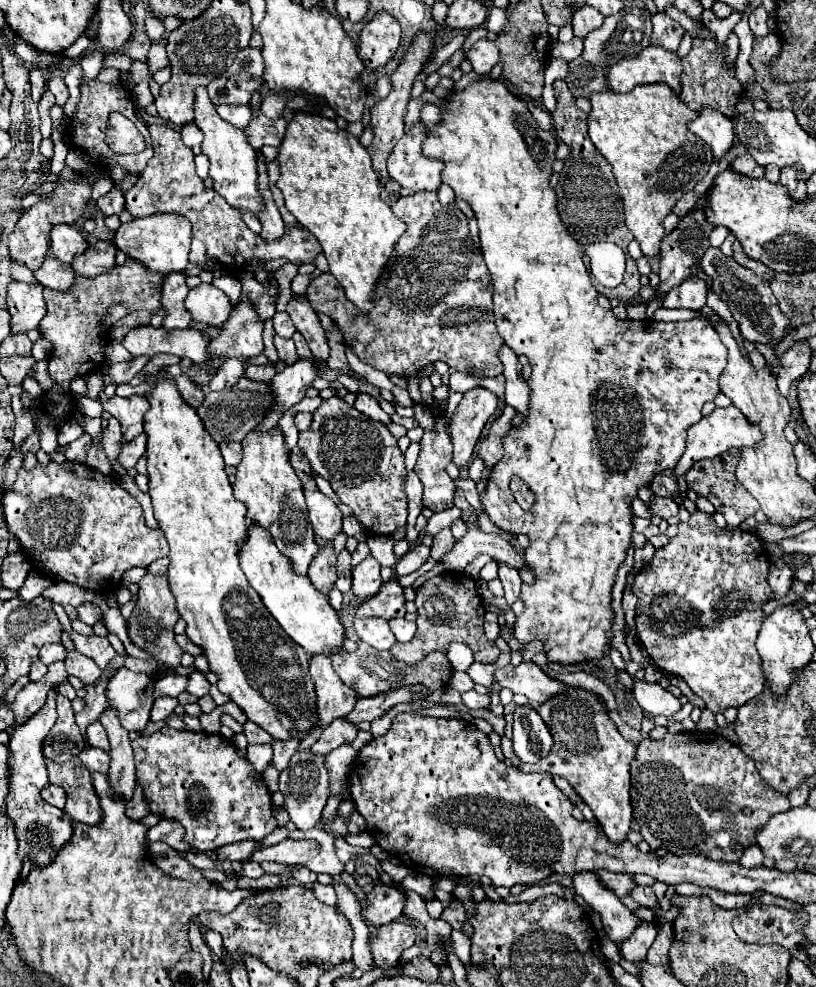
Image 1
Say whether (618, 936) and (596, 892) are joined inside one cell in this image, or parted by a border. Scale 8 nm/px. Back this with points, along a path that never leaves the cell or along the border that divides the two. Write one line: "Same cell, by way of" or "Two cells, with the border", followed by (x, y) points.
Same cell, by way of (607, 914)

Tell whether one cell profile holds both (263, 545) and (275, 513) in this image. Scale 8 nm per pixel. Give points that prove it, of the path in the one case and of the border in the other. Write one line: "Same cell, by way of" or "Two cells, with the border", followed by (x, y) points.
Two cells, with the border (248, 523), (258, 523), (258, 525), (268, 529), (272, 534), (276, 547), (290, 558), (294, 569), (298, 573), (307, 574)

